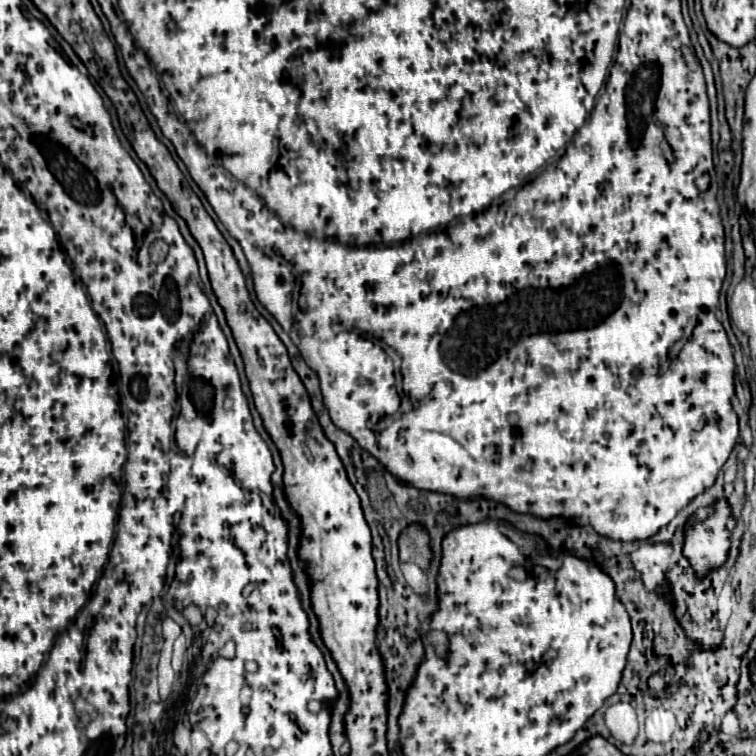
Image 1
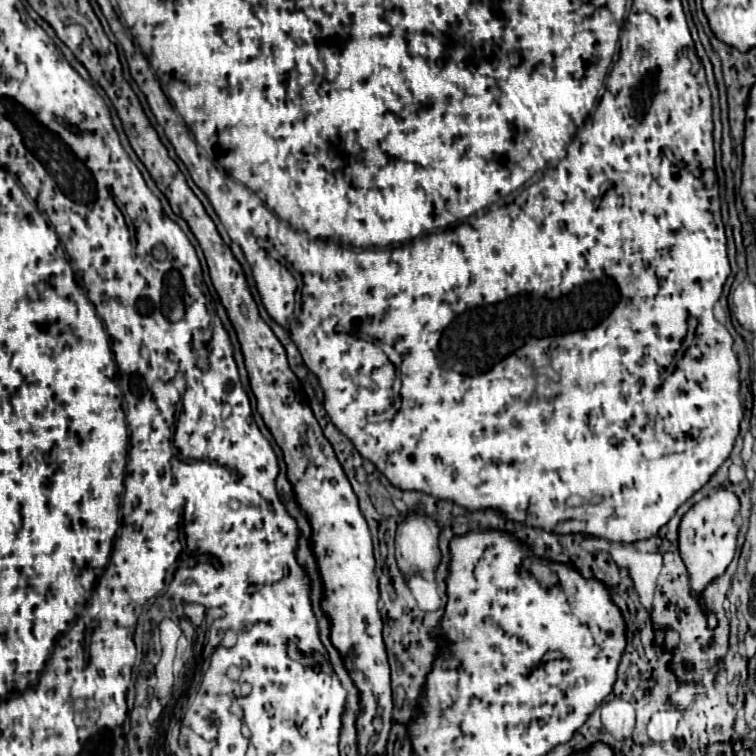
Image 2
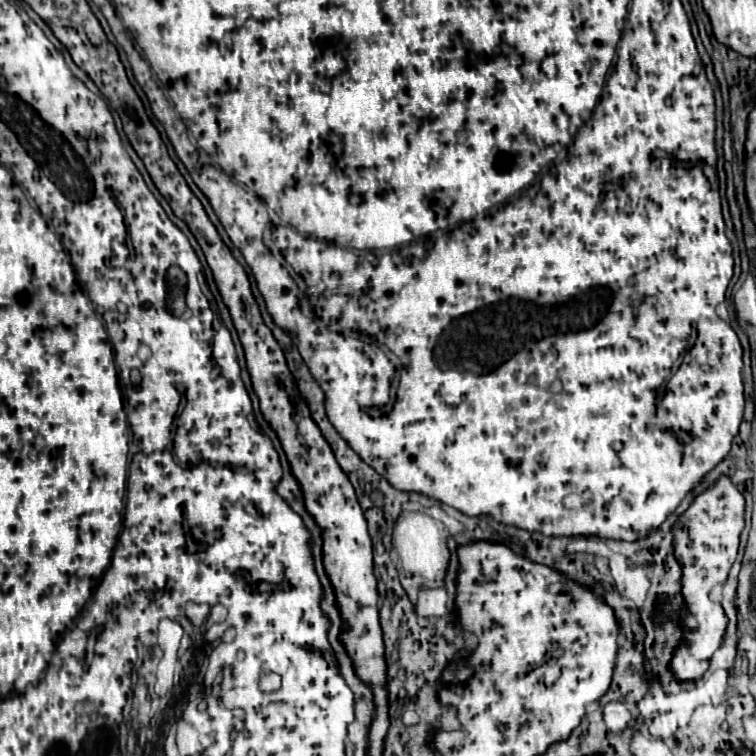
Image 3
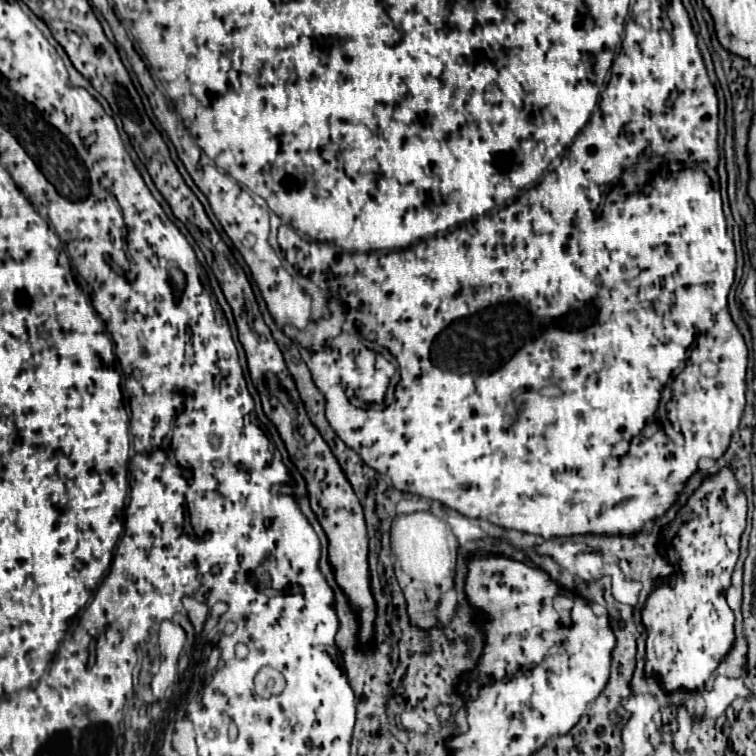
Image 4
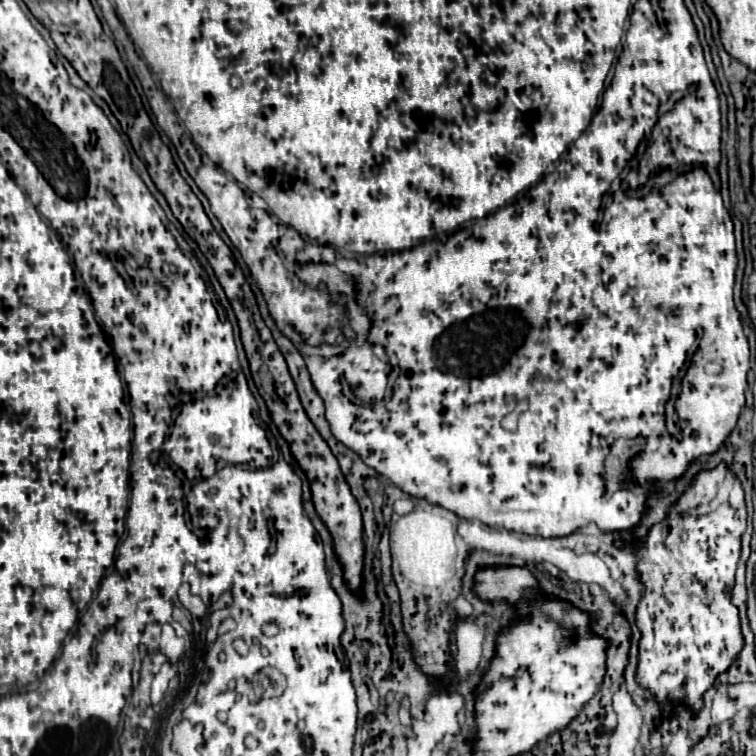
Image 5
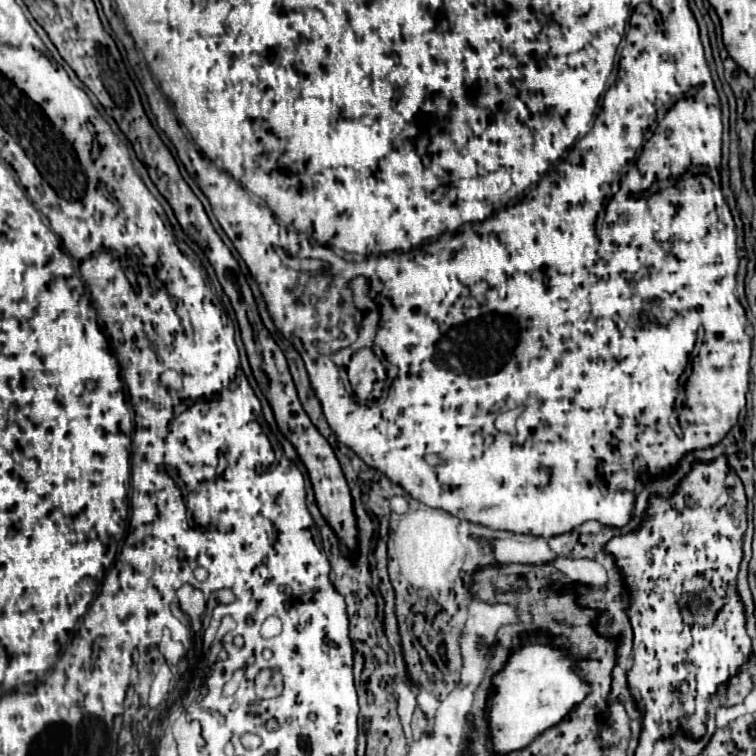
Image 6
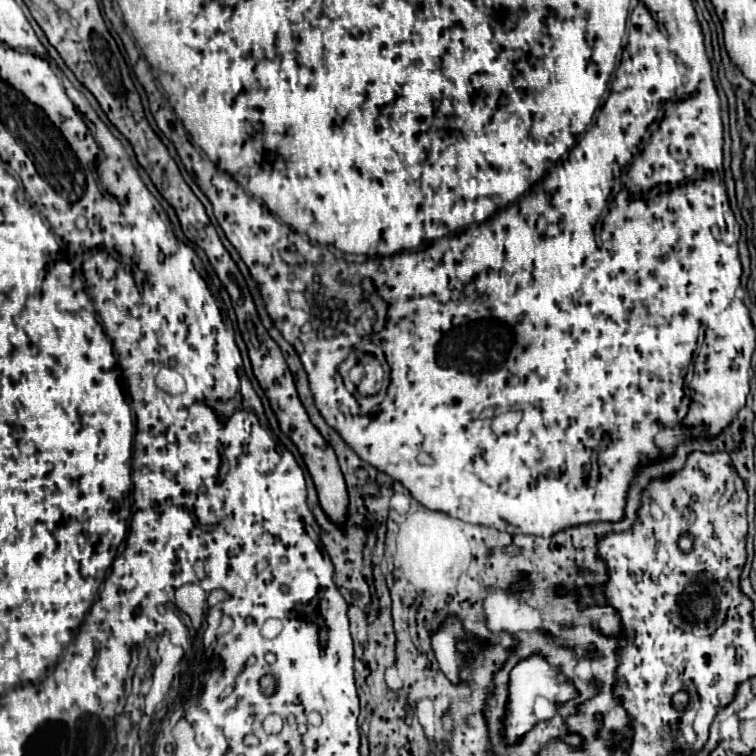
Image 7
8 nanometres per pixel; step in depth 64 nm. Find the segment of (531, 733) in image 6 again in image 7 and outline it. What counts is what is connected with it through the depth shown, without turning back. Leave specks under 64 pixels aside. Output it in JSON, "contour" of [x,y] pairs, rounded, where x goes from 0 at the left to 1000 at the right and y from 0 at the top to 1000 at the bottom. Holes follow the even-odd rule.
{"contour":[[[704,868],[693,876],[685,876],[685,881],[675,892],[675,929],[672,929],[672,950],[669,950],[669,971],[667,971],[667,976],[672,981],[685,981],[688,974],[696,971],[709,958],[706,942],[704,942],[709,921],[720,921],[730,929],[743,931],[743,929],[757,926],[762,921],[762,913],[754,902],[741,899],[738,889],[733,884],[728,884],[722,878],[722,873],[714,868]]]}

